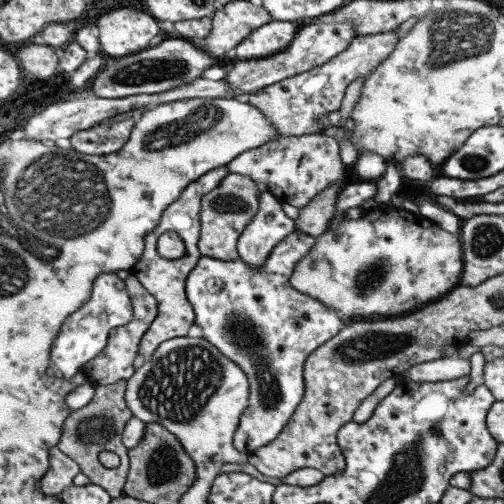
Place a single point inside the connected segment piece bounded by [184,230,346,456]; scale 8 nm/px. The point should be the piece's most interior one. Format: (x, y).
(253, 316)

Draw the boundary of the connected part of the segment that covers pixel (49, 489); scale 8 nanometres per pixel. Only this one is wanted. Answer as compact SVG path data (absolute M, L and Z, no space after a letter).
M56 446L48 450L47 462L47 472L39 481L39 492L43 496L57 496L65 488L71 487L73 478L80 472L79 466Z

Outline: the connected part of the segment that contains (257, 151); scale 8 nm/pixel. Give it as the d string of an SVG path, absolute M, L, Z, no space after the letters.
M325 134L277 135L257 148L242 152L226 164L229 173L248 176L258 188L270 192L280 203L303 208L326 186L346 178L339 159L338 142Z

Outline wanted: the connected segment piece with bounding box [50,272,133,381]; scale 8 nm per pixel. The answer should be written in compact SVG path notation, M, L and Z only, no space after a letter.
M102 272L99 276L95 277L89 296L90 297L87 298L75 312L70 312L70 314L66 316L66 319L59 327L60 331L55 335L50 346L50 362L54 368L62 372L63 379L66 381L78 372L85 363L89 362L105 348L109 331L112 328L127 324L133 316L132 304L124 288L124 282L119 279L115 273Z

